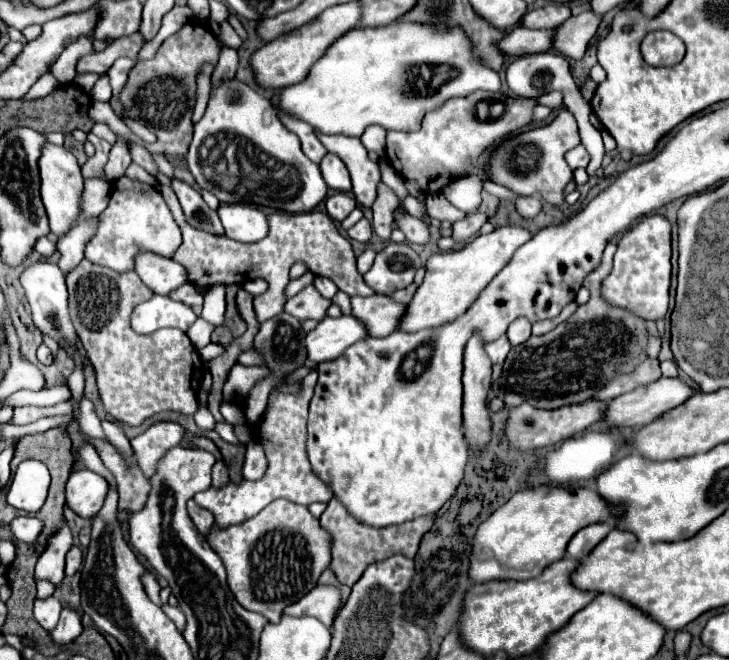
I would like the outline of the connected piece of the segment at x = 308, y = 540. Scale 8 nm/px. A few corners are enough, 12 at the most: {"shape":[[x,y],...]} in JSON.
{"shape":[[274,500],[206,540],[272,624],[318,584],[332,536]]}

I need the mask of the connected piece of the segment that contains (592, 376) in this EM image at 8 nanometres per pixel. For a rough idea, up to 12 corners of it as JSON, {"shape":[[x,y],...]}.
{"shape":[[592,292],[552,332],[510,350],[506,406],[584,402],[646,354],[648,320]]}

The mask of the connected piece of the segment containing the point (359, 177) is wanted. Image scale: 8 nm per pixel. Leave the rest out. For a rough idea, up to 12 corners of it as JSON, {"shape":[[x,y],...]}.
{"shape":[[316,136],[346,164],[356,202],[376,200],[380,166],[360,138]]}

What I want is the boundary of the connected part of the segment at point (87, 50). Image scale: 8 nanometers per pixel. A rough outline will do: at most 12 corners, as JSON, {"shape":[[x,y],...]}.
{"shape":[[92,38],[66,46],[50,66],[58,84],[67,85],[76,75],[80,56],[92,54]]}

